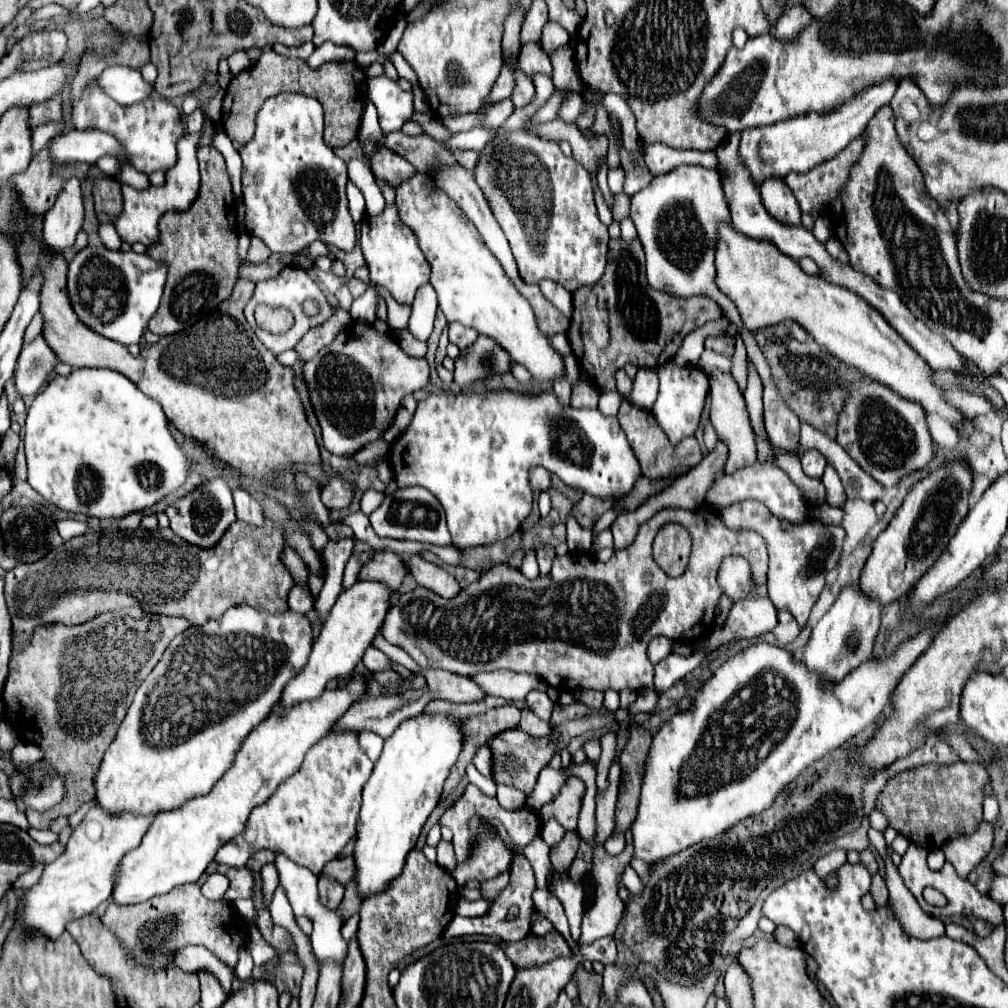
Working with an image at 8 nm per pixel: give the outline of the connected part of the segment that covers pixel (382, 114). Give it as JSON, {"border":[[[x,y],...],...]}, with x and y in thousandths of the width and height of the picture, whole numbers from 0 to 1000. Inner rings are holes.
{"border":[[[381,73],[364,78],[364,98],[371,101],[381,133],[397,129],[411,115],[409,91],[399,91],[391,79]]]}

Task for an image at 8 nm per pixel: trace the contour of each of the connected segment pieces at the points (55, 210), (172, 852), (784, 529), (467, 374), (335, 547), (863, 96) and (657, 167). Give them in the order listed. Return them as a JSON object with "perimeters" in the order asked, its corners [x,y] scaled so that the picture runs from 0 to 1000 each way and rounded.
{"perimeters":[[[[63,179],[62,188],[56,194],[54,204],[44,212],[44,238],[52,248],[63,250],[73,244],[75,232],[81,228],[83,222],[83,204],[81,204],[81,190],[77,179]]],[[[351,673],[339,685],[323,685],[315,694],[298,696],[282,710],[272,706],[258,716],[258,720],[254,720],[254,724],[250,724],[240,736],[232,758],[222,766],[222,772],[214,776],[208,788],[190,792],[177,804],[155,808],[139,839],[119,853],[113,871],[115,879],[111,881],[111,895],[115,899],[129,899],[165,887],[173,879],[194,875],[212,853],[214,843],[242,823],[250,802],[262,798],[276,778],[298,762],[306,742],[327,726],[329,716],[333,716],[359,687],[361,675]]],[[[738,496],[720,504],[710,504],[714,516],[722,524],[754,528],[762,542],[762,591],[772,605],[782,605],[794,621],[800,619],[808,597],[812,595],[819,569],[831,560],[833,544],[837,538],[837,524],[804,516],[798,520],[786,520],[770,514],[758,500],[750,496]]],[[[476,331],[474,337],[456,349],[452,355],[452,367],[450,367],[450,379],[458,385],[468,383],[470,379],[476,379],[480,375],[486,375],[490,371],[502,371],[508,367],[508,355],[498,343]]],[[[341,534],[335,538],[325,538],[321,544],[321,556],[323,556],[323,575],[321,583],[312,599],[312,605],[315,609],[315,615],[321,615],[327,603],[331,601],[335,589],[339,587],[339,567],[341,562],[349,550],[351,534]]],[[[879,79],[871,85],[863,85],[863,87],[855,89],[847,99],[835,103],[835,107],[829,111],[790,115],[790,117],[782,117],[778,121],[770,121],[766,125],[748,127],[750,131],[746,131],[746,129],[736,131],[736,135],[740,135],[740,137],[744,137],[744,135],[756,137],[750,145],[750,151],[746,153],[746,163],[740,163],[742,169],[746,169],[746,179],[750,181],[750,185],[754,185],[760,177],[766,177],[766,175],[778,177],[782,171],[802,171],[808,165],[827,157],[849,135],[855,133],[857,125],[865,119],[869,109],[883,101],[889,85],[891,83],[887,79]]],[[[647,143],[639,147],[639,161],[649,175],[655,175],[675,163],[694,163],[700,167],[710,167],[710,153],[706,149],[671,149],[659,143]]]]}

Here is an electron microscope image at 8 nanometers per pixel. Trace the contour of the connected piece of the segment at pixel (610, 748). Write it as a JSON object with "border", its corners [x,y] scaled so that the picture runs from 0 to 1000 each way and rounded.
{"border":[[[605,724],[605,726],[601,726],[597,732],[595,732],[595,736],[597,736],[597,750],[595,750],[595,754],[593,754],[593,770],[591,770],[591,780],[601,780],[601,770],[603,770],[603,762],[605,762],[605,758],[607,758],[607,754],[609,754],[609,742],[611,742],[611,726],[609,724]]]}

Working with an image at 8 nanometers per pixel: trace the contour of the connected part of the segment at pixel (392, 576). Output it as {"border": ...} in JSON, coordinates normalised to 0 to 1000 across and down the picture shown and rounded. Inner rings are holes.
{"border":[[[373,546],[371,554],[365,556],[355,567],[355,575],[371,575],[383,579],[389,585],[389,599],[397,591],[397,579],[403,571],[407,571],[403,558],[389,546]]]}

